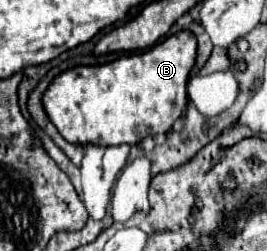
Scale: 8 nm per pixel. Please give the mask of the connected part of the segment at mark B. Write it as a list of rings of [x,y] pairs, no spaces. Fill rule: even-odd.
[[[180,30],[166,40],[158,42],[150,50],[126,54],[106,64],[96,66],[74,66],[60,72],[42,96],[44,110],[58,132],[72,144],[98,144],[98,146],[120,146],[138,144],[146,136],[164,136],[172,124],[182,116],[188,96],[186,82],[196,62],[196,36],[190,30]]]

